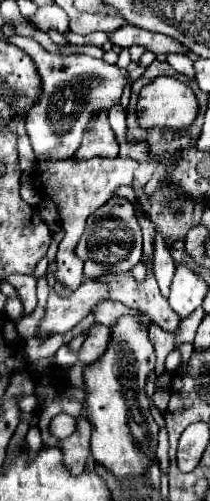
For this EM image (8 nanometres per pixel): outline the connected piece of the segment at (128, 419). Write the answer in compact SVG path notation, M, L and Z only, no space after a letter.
M123 315L111 327L111 341L103 353L103 357L91 365L83 367L83 381L85 381L85 405L87 405L87 419L91 423L91 453L95 461L117 477L125 475L141 475L147 473L151 461L157 451L157 423L149 411L149 397L145 393L147 375L155 367L155 349L147 337L145 325L139 323L137 315Z

